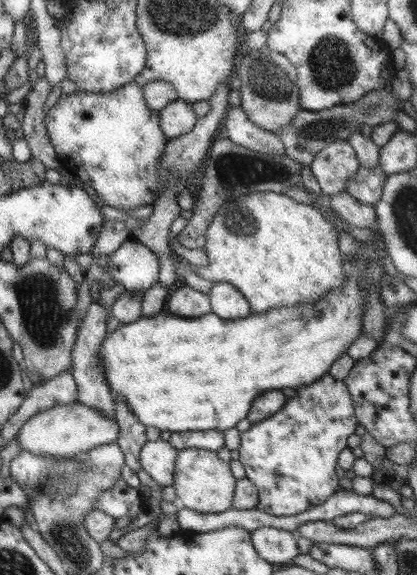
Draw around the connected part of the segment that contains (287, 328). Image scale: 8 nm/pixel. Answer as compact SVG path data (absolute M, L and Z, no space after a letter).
M363 243L363 255L361 257L351 257L353 267L346 272L346 280L342 284L340 290L332 290L330 294L323 295L317 303L313 303L312 306L305 305L305 303L297 303L292 307L281 307L280 309L271 309L266 313L252 313L248 317L234 320L224 320L218 317L215 313L207 313L200 317L178 317L176 314L166 315L169 313L164 310L164 313L158 313L150 317L140 316L136 321L129 324L120 323L118 329L112 332L108 332L102 340L99 347L99 360L107 379L107 384L110 386L111 392L115 395L119 395L121 399L125 399L128 403L128 407L138 422L142 422L142 425L147 427L154 427L158 431L170 431L176 433L178 431L206 431L210 429L216 429L218 431L226 431L227 429L236 428L238 423L242 419L247 418L252 402L255 397L258 397L266 390L281 390L284 387L292 387L296 389L301 385L310 385L314 381L319 380L324 374L328 373L332 363L337 359L339 355L346 353L348 347L356 340L364 331L362 316L365 308L365 299L363 297L366 294L366 289L372 287L372 289L378 289L382 287L382 275L386 275L384 268L382 271L375 271L376 266L374 263L378 262L377 255L378 248L374 249L374 246L369 246Z

